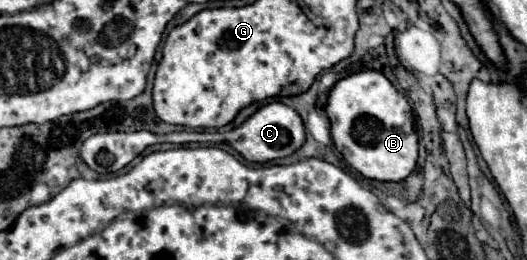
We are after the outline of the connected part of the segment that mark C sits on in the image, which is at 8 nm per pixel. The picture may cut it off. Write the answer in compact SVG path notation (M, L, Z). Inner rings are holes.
M273 101L273 103L259 107L245 123L231 129L229 133L223 133L223 131L215 131L215 133L211 133L211 131L205 131L205 133L181 131L181 133L169 133L167 143L177 143L177 145L185 145L185 143L229 143L247 161L267 163L271 159L287 157L293 151L297 151L305 143L305 129L303 129L301 117L291 107L287 107L279 101Z

